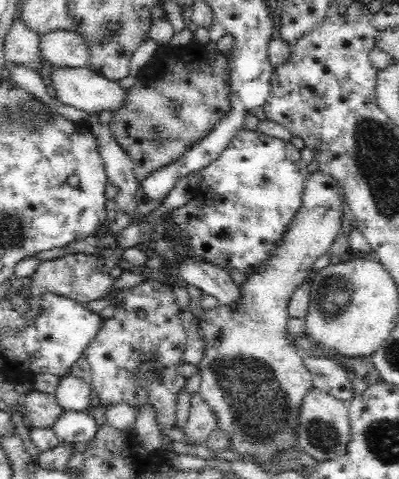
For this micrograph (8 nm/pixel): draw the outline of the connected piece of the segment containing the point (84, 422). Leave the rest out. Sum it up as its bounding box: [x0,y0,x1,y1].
[49,410,98,443]

